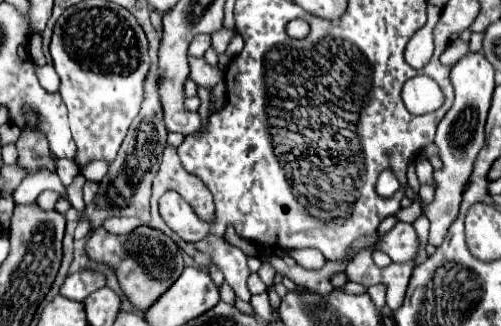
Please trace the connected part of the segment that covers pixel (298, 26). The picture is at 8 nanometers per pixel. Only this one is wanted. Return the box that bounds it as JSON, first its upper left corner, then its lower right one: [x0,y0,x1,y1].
[285,20,309,40]

